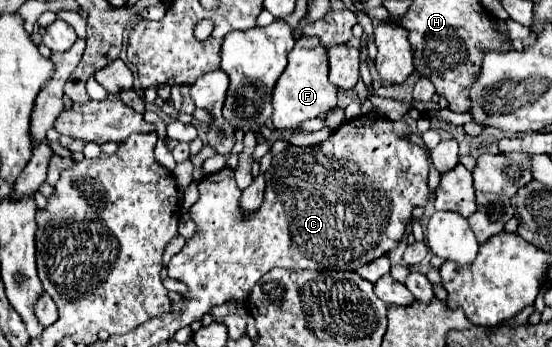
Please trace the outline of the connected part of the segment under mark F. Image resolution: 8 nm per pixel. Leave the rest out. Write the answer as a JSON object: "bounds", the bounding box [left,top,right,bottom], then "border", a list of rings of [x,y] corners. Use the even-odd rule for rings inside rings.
{"bounds":[271,37,339,129],"border":[[[301,37],[295,43],[293,51],[287,55],[289,63],[271,93],[271,97],[273,97],[271,99],[271,105],[273,105],[271,121],[273,121],[275,129],[293,129],[307,119],[327,115],[337,105],[339,89],[327,77],[329,65],[327,65],[325,57],[327,57],[327,49],[321,49],[321,43],[317,41],[317,37]]]}

